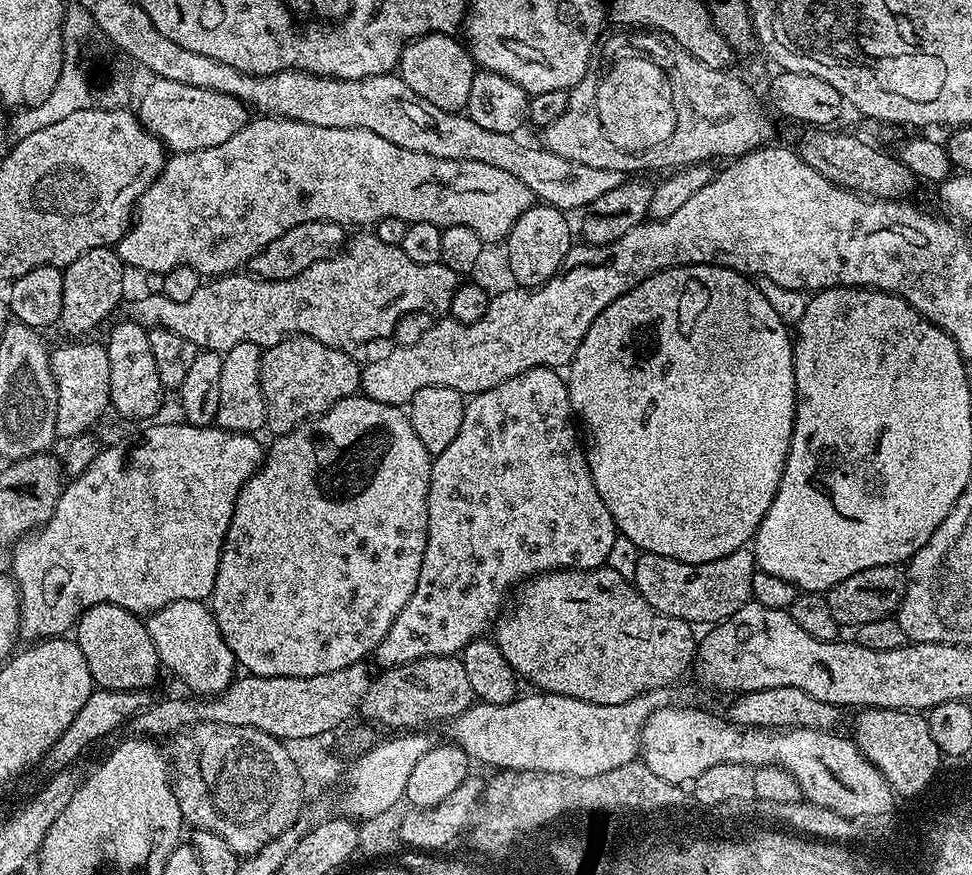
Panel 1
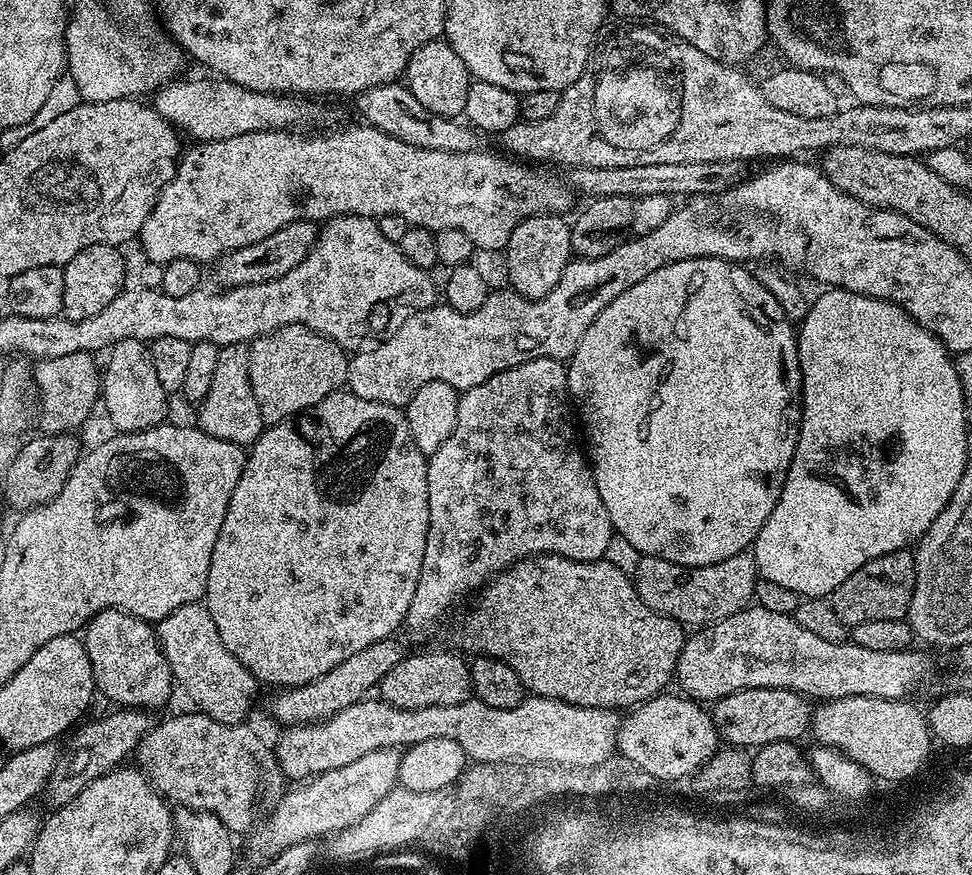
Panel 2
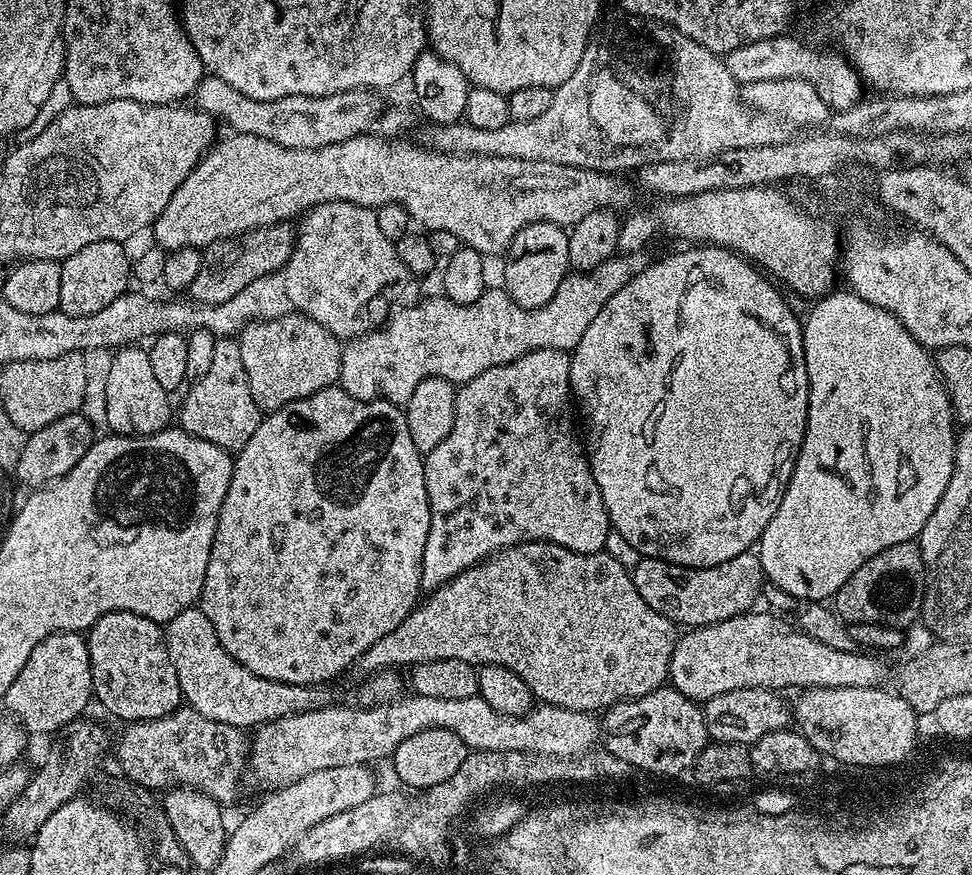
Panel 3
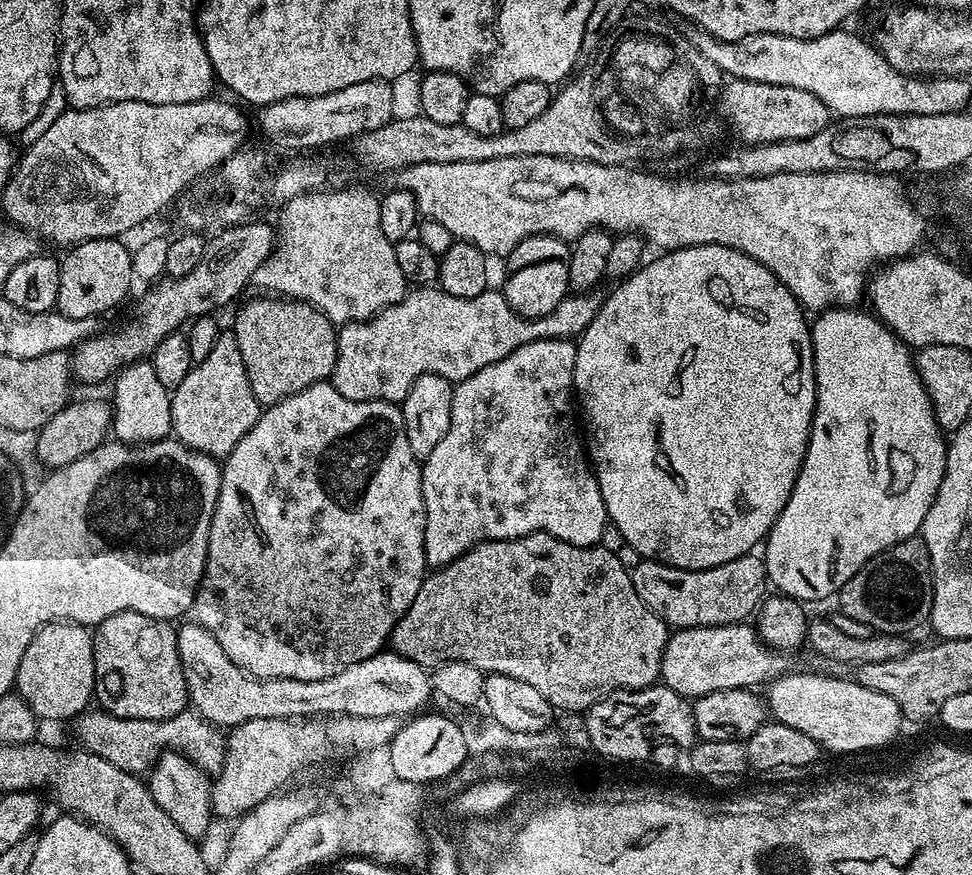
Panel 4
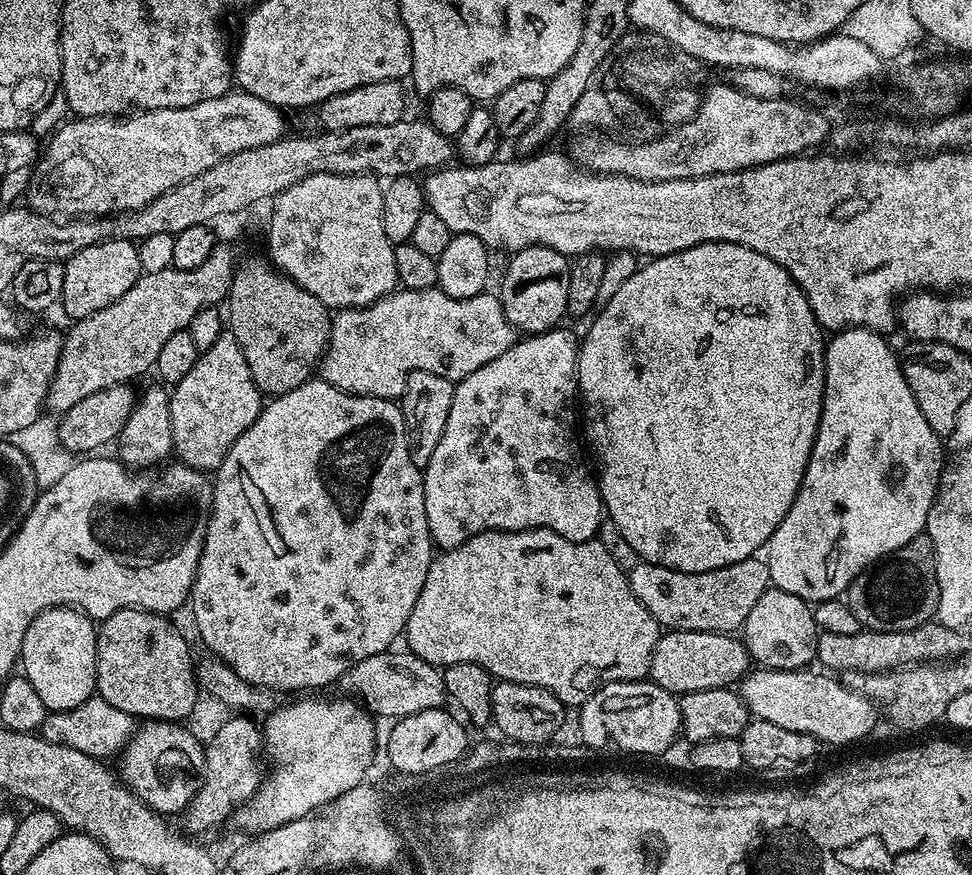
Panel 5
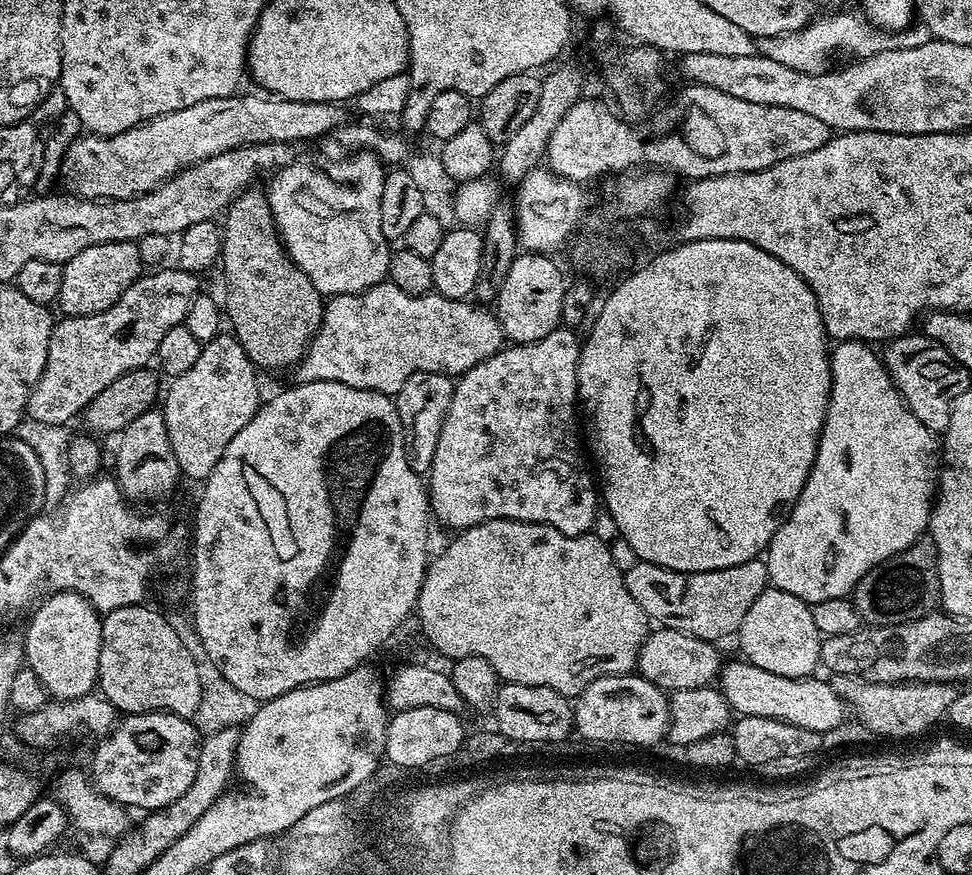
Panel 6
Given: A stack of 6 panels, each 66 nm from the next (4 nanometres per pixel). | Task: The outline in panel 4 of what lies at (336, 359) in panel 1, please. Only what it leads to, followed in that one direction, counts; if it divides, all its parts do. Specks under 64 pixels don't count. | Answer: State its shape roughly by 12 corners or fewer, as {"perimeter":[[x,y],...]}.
{"perimeter":[[248,300],[234,335],[261,406],[327,381],[337,325],[306,300]]}

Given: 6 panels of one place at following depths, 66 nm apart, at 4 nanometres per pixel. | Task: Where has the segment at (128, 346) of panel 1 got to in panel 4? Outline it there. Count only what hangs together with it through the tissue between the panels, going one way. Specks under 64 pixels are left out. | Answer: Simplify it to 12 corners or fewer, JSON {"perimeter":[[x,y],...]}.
{"perimeter":[[151,362],[115,377],[111,435],[148,444],[173,435],[172,397]]}

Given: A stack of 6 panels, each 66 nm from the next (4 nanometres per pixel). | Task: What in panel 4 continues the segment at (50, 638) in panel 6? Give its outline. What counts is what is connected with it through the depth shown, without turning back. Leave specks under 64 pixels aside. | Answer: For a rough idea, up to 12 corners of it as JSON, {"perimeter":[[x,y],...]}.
{"perimeter":[[42,626],[14,688],[41,721],[79,716],[96,690],[92,632]]}

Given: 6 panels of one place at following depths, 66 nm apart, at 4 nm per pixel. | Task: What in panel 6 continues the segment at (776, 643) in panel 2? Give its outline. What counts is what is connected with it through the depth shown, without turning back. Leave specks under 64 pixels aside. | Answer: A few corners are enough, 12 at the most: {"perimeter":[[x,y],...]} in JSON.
{"perimeter":[[657,627],[635,671],[668,694],[719,677],[719,647]]}

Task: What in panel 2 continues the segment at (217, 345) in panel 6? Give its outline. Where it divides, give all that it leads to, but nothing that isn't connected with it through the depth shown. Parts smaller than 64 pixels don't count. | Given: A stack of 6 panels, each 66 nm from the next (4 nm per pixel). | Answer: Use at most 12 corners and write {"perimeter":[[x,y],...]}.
{"perimeter":[[225,344],[195,423],[251,446],[265,430],[248,344]]}

